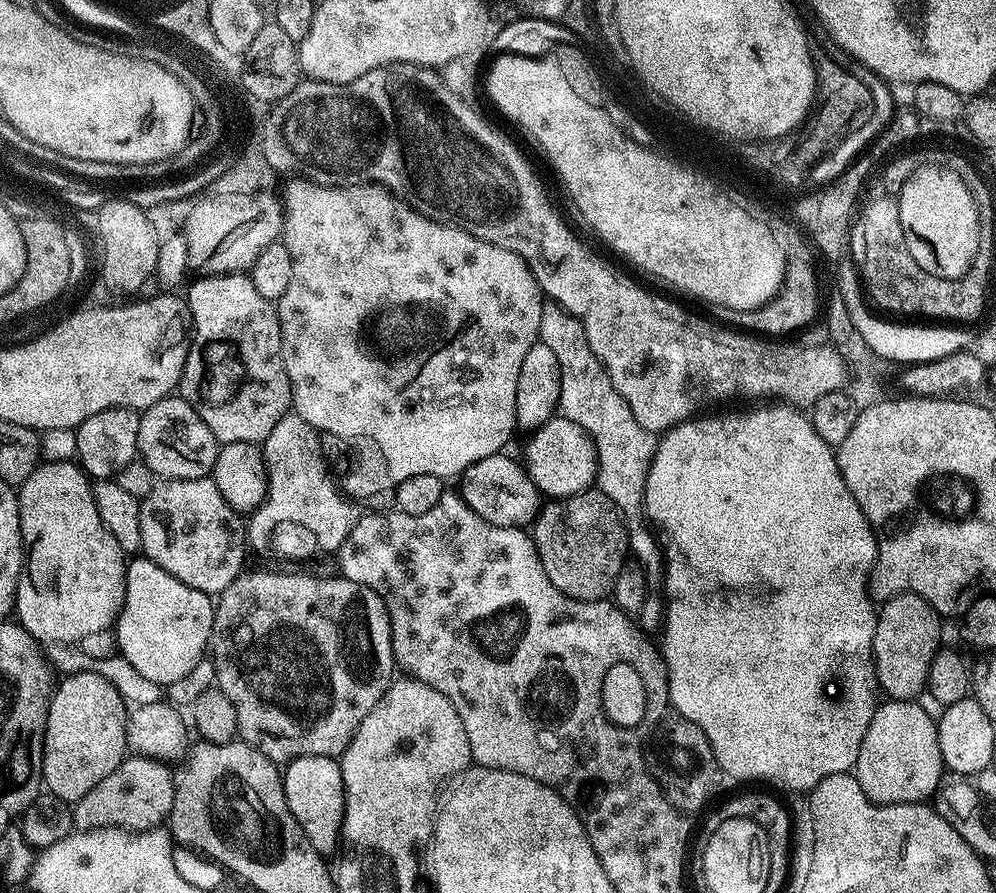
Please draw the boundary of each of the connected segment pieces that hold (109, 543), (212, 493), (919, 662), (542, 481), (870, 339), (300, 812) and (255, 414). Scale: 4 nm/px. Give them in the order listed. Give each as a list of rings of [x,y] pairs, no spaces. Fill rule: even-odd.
[[[72,460],[50,461],[37,464],[35,470],[26,478],[26,482],[18,485],[18,510],[20,511],[20,533],[24,539],[24,571],[20,573],[18,590],[16,591],[15,619],[27,630],[33,638],[41,642],[53,640],[53,645],[75,645],[84,642],[87,636],[96,636],[103,628],[111,629],[120,615],[120,608],[124,605],[124,570],[126,567],[126,553],[120,549],[118,542],[114,542],[114,534],[106,530],[102,518],[98,514],[98,506],[94,502],[92,493],[93,481],[79,463]]]
[[[207,476],[197,480],[164,480],[158,482],[140,500],[140,521],[142,522],[142,552],[153,560],[166,574],[174,574],[178,582],[186,582],[194,590],[219,594],[230,586],[245,571],[246,524],[241,513],[233,510],[222,498],[218,486]]]
[[[903,592],[879,605],[872,657],[876,663],[876,683],[885,697],[915,701],[927,689],[930,662],[934,662],[934,654],[942,647],[940,624],[942,618],[918,594]]]
[[[559,414],[552,417],[543,424],[541,428],[535,429],[528,440],[528,449],[522,455],[523,463],[528,470],[528,476],[536,483],[536,489],[548,498],[563,498],[573,496],[579,492],[586,492],[596,482],[596,447],[586,430],[578,426],[578,422],[570,422],[570,418]]]
[[[844,268],[840,272],[840,290],[838,296],[845,300],[846,308],[850,312],[853,324],[866,346],[870,348],[881,360],[889,360],[893,365],[911,366],[913,364],[926,364],[938,358],[946,358],[958,349],[969,347],[972,336],[968,332],[959,332],[956,326],[925,326],[920,322],[897,322],[892,318],[879,320],[877,313],[870,307],[865,293],[862,291],[862,281],[855,271]]]
[[[303,756],[289,760],[283,769],[284,793],[290,814],[314,842],[332,840],[344,826],[344,783],[339,759],[330,756]]]
[[[248,274],[202,276],[193,281],[187,285],[190,343],[178,394],[210,426],[210,434],[221,445],[234,442],[259,445],[292,408],[292,387],[282,358],[282,334],[275,303],[258,294]]]

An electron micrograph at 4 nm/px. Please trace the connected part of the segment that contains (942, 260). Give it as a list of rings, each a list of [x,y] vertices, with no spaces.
[[[926,163],[905,182],[899,196],[904,244],[914,262],[938,278],[962,278],[970,270],[980,242],[978,210],[965,183],[952,170]]]

